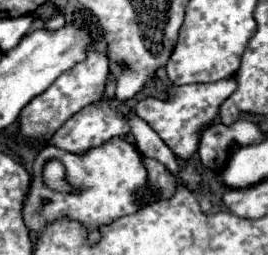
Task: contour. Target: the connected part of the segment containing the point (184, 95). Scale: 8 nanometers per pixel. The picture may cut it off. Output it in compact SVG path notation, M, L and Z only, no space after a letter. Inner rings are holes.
M233 77L221 79L215 83L193 83L193 85L173 85L167 93L167 99L145 97L137 103L137 115L145 119L157 135L165 141L165 145L181 159L189 161L199 149L201 131L207 129L219 111L219 105L235 91L237 83Z

